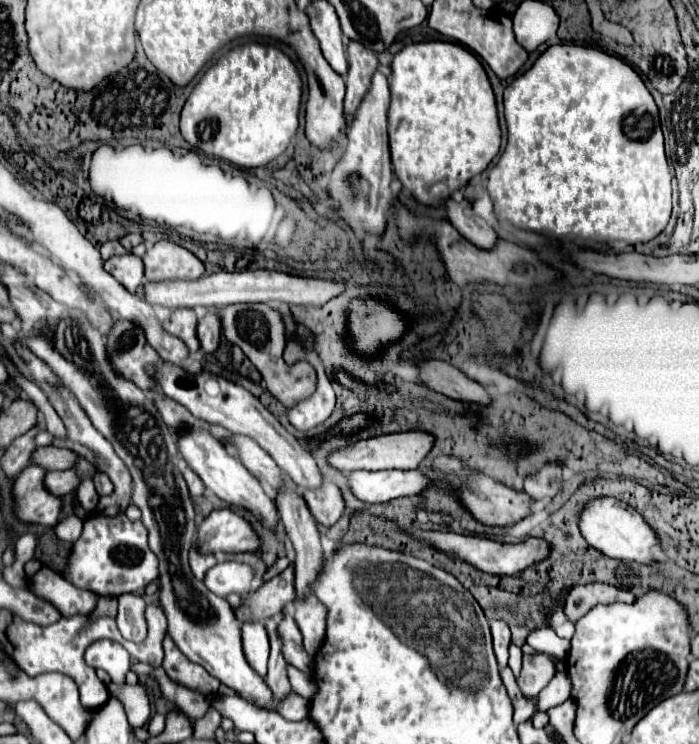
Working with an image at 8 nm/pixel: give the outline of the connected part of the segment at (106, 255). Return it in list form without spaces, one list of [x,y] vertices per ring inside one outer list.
[[[108,241],[108,243],[104,243],[102,247],[100,247],[100,253],[102,253],[102,259],[106,261],[106,259],[110,259],[112,255],[124,255],[124,253],[128,253],[118,241]]]

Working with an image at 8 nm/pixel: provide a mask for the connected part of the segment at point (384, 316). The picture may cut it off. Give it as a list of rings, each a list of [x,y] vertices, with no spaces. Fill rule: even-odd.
[[[352,301],[348,311],[348,335],[356,351],[376,353],[378,345],[396,341],[406,329],[406,321],[390,307],[374,301]]]

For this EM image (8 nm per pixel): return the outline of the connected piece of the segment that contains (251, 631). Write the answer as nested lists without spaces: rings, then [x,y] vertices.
[[[244,623],[242,625],[242,643],[244,643],[244,655],[250,663],[250,667],[260,677],[266,677],[270,643],[268,643],[264,625],[262,623]]]

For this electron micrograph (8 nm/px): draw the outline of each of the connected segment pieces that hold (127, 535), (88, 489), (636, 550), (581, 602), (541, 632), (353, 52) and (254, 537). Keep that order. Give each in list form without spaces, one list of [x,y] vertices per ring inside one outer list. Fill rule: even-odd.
[[[94,513],[84,519],[82,537],[74,543],[62,577],[66,577],[66,581],[70,581],[74,587],[110,597],[140,591],[142,587],[156,581],[158,557],[148,545],[148,533],[142,525],[142,519],[130,521],[126,513],[118,513],[118,517]]]
[[[82,457],[82,461],[76,465],[76,469],[84,473],[84,481],[80,483],[82,487],[78,487],[78,493],[76,493],[78,503],[80,503],[82,509],[86,509],[86,511],[92,513],[92,511],[96,509],[98,499],[100,499],[100,495],[96,493],[96,489],[94,489],[94,485],[92,485],[92,467],[90,467],[88,461]]]
[[[600,497],[590,501],[590,505],[580,515],[580,531],[592,547],[596,547],[598,551],[612,559],[634,561],[638,565],[648,567],[664,561],[664,555],[658,545],[658,535],[654,533],[654,529],[650,529],[650,525],[632,507],[618,499]]]
[[[588,583],[588,585],[578,585],[568,593],[566,605],[564,605],[564,615],[568,621],[576,623],[580,617],[584,617],[594,605],[602,603],[634,603],[636,597],[630,591],[612,587],[608,583]]]
[[[550,627],[536,629],[528,635],[526,643],[541,652],[553,654],[559,659],[564,659],[570,650],[570,641],[556,637],[556,633]]]
[[[348,43],[346,51],[348,51],[348,73],[346,73],[344,107],[346,107],[346,119],[350,123],[352,113],[358,109],[362,97],[370,87],[370,77],[376,71],[378,61],[376,61],[376,55],[364,45]]]
[[[216,509],[200,523],[198,547],[204,553],[254,553],[262,547],[262,541],[242,515],[232,509]]]

